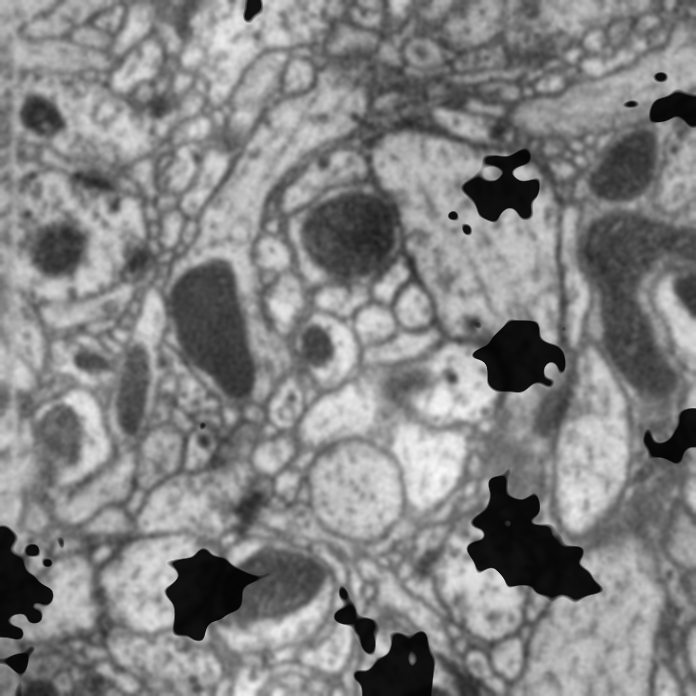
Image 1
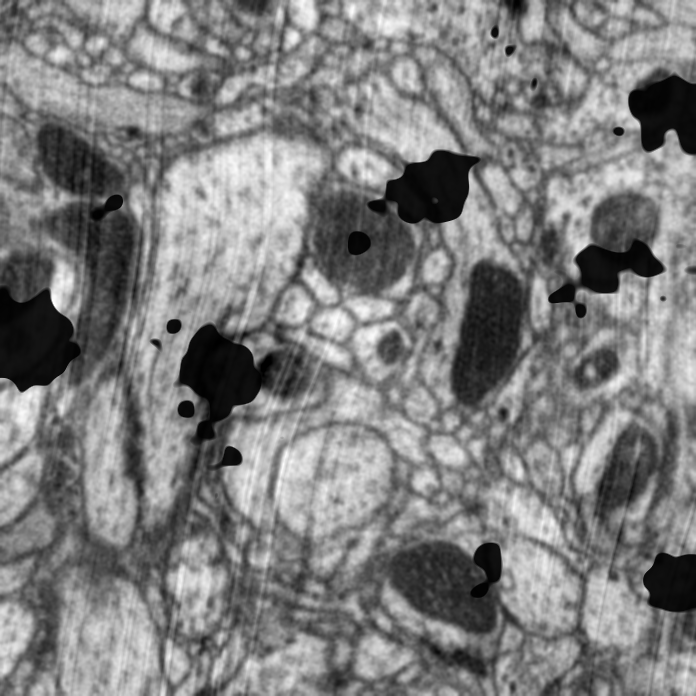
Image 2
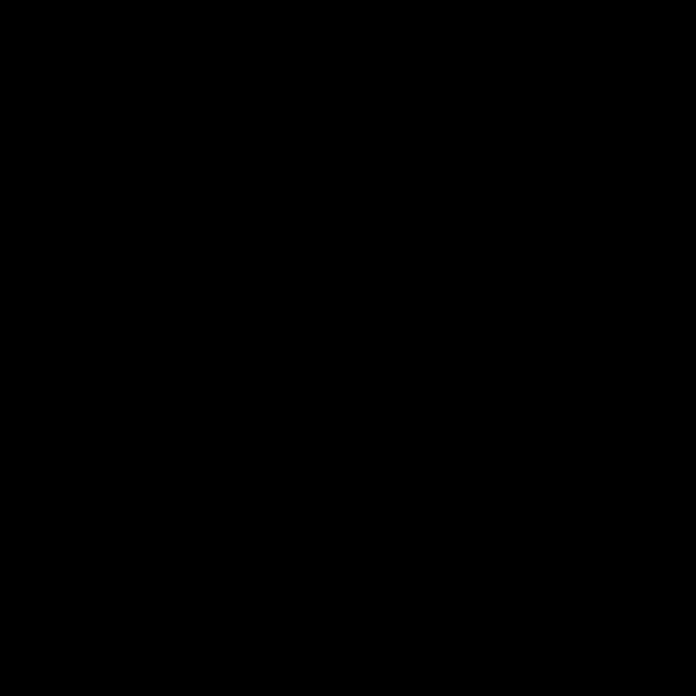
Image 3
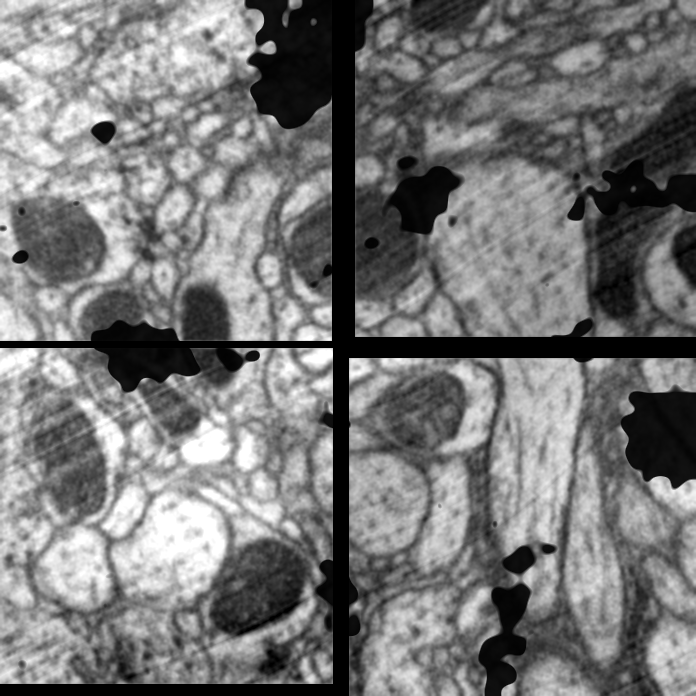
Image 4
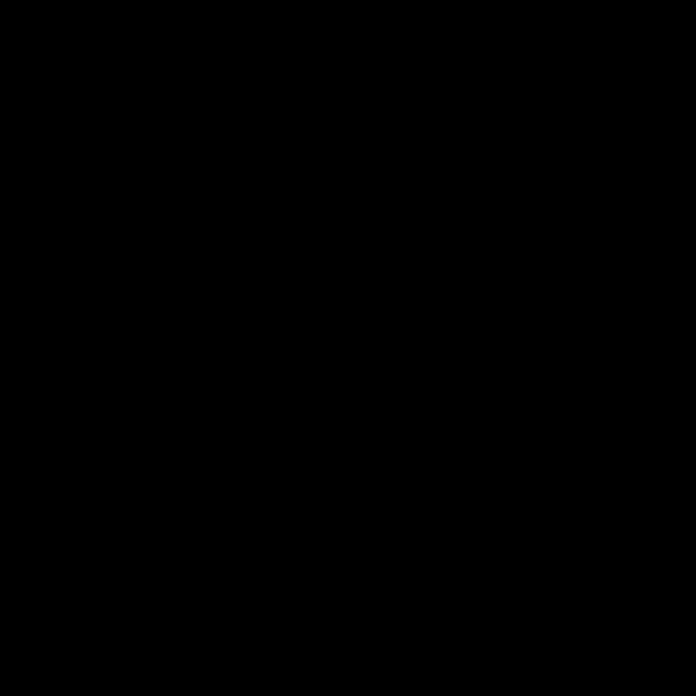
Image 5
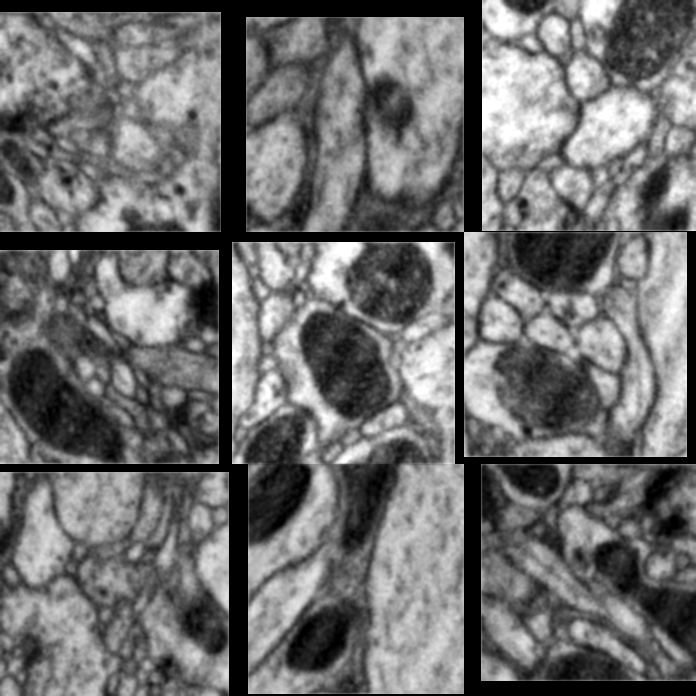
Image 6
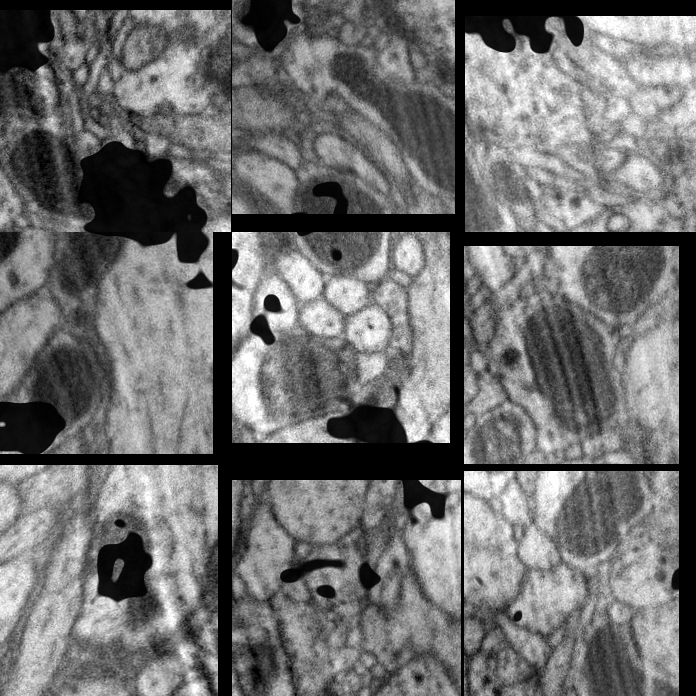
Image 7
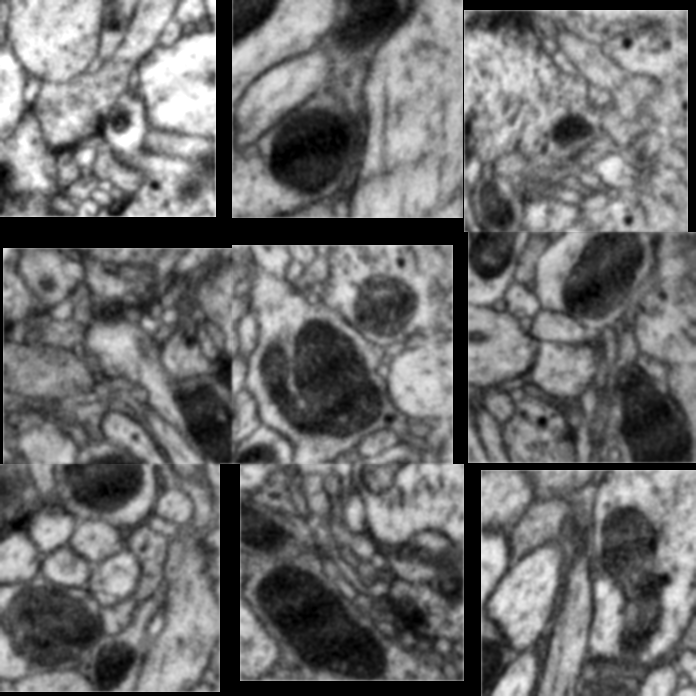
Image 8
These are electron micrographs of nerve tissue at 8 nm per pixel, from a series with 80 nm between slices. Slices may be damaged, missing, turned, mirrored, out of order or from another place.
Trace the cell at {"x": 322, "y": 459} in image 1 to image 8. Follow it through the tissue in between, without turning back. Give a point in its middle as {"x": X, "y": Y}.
{"x": 53, "y": 33}

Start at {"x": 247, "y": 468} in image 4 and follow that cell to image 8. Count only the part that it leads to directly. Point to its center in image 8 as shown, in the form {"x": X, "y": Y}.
{"x": 189, "y": 10}

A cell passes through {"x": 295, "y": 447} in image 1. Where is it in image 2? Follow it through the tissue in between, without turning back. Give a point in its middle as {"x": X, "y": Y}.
{"x": 445, "y": 450}

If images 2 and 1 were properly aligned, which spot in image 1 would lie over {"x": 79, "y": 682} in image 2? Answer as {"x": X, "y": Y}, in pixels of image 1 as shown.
{"x": 622, "y": 692}

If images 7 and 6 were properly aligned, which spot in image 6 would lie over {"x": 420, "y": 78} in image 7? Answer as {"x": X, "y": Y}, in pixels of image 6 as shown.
{"x": 685, "y": 576}

